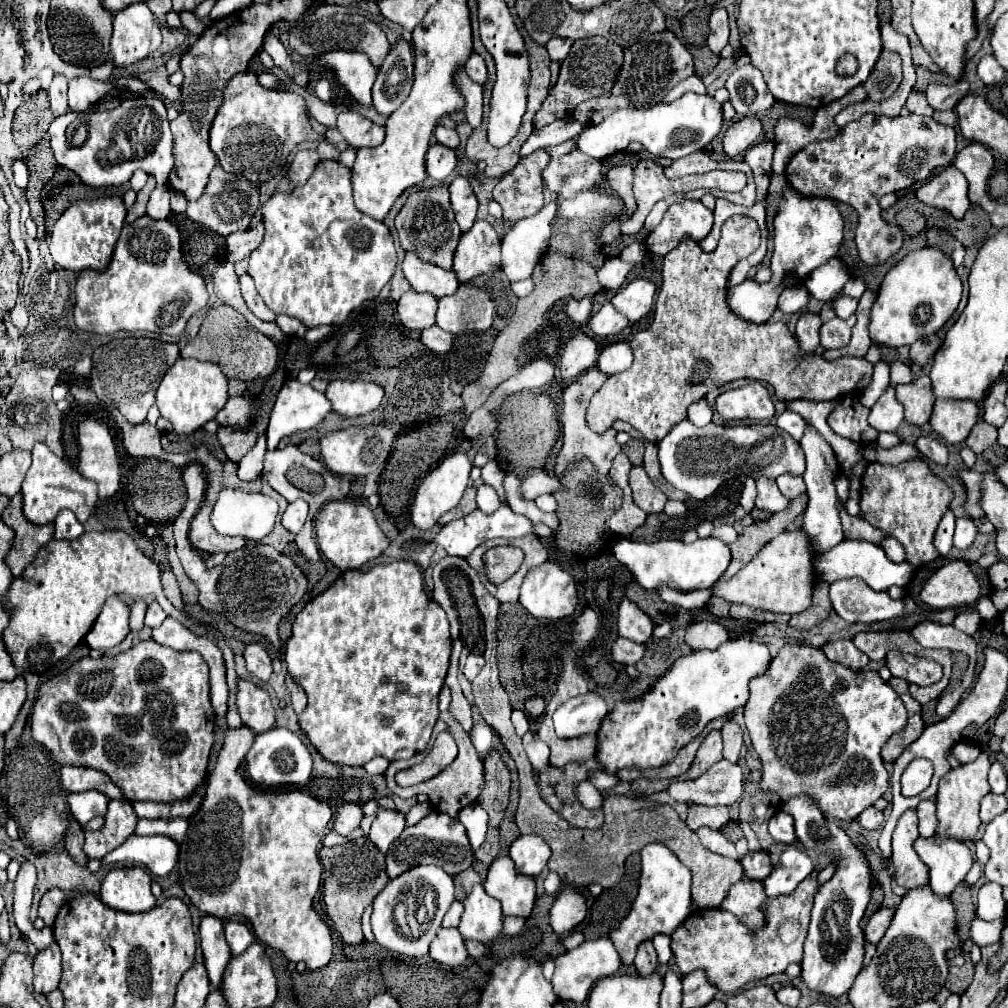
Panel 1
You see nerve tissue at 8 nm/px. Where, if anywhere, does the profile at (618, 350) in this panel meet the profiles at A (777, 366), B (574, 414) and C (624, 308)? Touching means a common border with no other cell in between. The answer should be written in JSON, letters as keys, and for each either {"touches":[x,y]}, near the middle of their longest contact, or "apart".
{"A":{"touches":[632,361]},"B":{"touches":[602,370]},"C":"apart"}

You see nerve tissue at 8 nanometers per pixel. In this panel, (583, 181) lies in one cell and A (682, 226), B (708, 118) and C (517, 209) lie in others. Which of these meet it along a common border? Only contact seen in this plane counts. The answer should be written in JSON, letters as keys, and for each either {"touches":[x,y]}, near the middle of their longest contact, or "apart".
{"A":"apart","B":{"touches":[587,155]},"C":{"touches":[542,173]}}

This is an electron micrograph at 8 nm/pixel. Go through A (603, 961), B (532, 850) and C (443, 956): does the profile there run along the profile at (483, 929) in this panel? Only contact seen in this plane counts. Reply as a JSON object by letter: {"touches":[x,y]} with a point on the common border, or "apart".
{"A":"apart","B":"apart","C":{"touches":[460,933]}}

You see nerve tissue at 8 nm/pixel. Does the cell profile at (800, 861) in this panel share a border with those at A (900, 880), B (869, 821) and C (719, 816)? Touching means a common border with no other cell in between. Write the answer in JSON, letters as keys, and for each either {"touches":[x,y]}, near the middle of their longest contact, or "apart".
{"A":"apart","B":"apart","C":"apart"}

